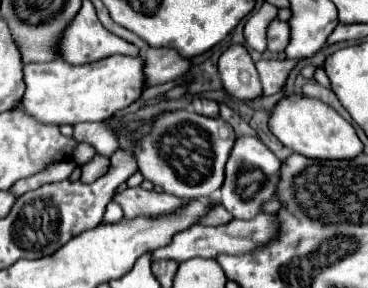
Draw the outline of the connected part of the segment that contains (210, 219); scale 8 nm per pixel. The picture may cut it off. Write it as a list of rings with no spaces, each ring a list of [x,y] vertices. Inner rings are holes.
[[[217,198],[207,200],[205,204],[207,204],[209,210],[207,210],[205,216],[199,218],[197,224],[201,224],[201,226],[221,226],[221,224],[227,224],[227,222],[233,220],[233,216],[227,214],[227,210],[223,208],[223,204]]]

